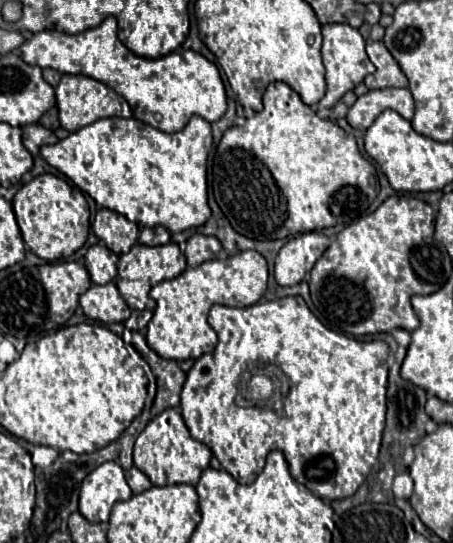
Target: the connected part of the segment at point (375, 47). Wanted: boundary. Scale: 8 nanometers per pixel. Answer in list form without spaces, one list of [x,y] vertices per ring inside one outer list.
[[[368,42],[366,52],[368,52],[370,62],[376,66],[376,72],[372,76],[364,78],[364,84],[370,90],[388,88],[388,86],[396,86],[396,88],[408,86],[408,78],[404,76],[398,62],[392,58],[392,54],[386,50],[386,46],[382,42]]]

